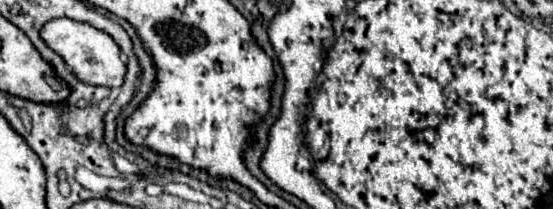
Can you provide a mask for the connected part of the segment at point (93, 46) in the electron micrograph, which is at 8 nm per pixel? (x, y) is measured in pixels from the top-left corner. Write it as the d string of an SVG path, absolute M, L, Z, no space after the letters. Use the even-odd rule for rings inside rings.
M57 18L57 20L49 20L49 24L45 24L45 28L41 28L41 40L53 50L57 52L67 68L85 84L93 84L93 86L109 86L109 88L119 88L123 84L123 76L125 76L125 58L119 52L119 46L115 44L115 40L89 26L83 22L75 22L71 18Z

